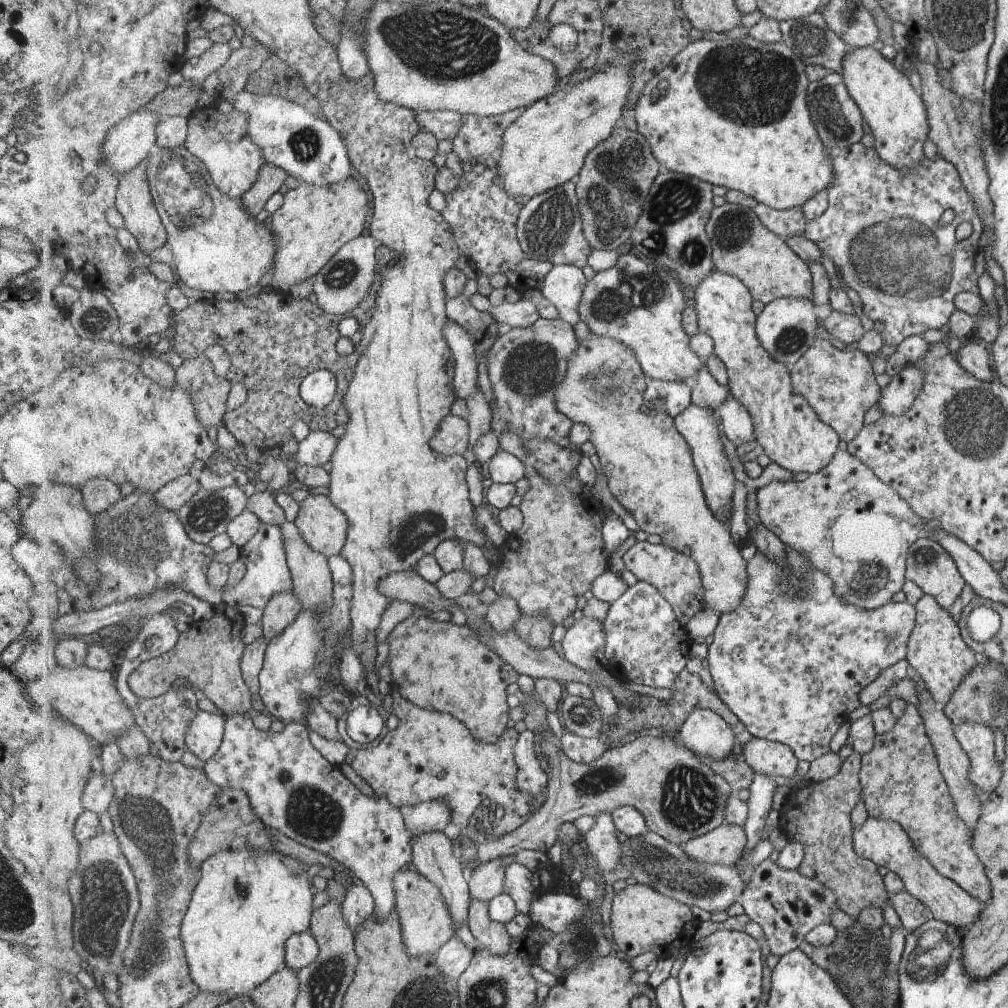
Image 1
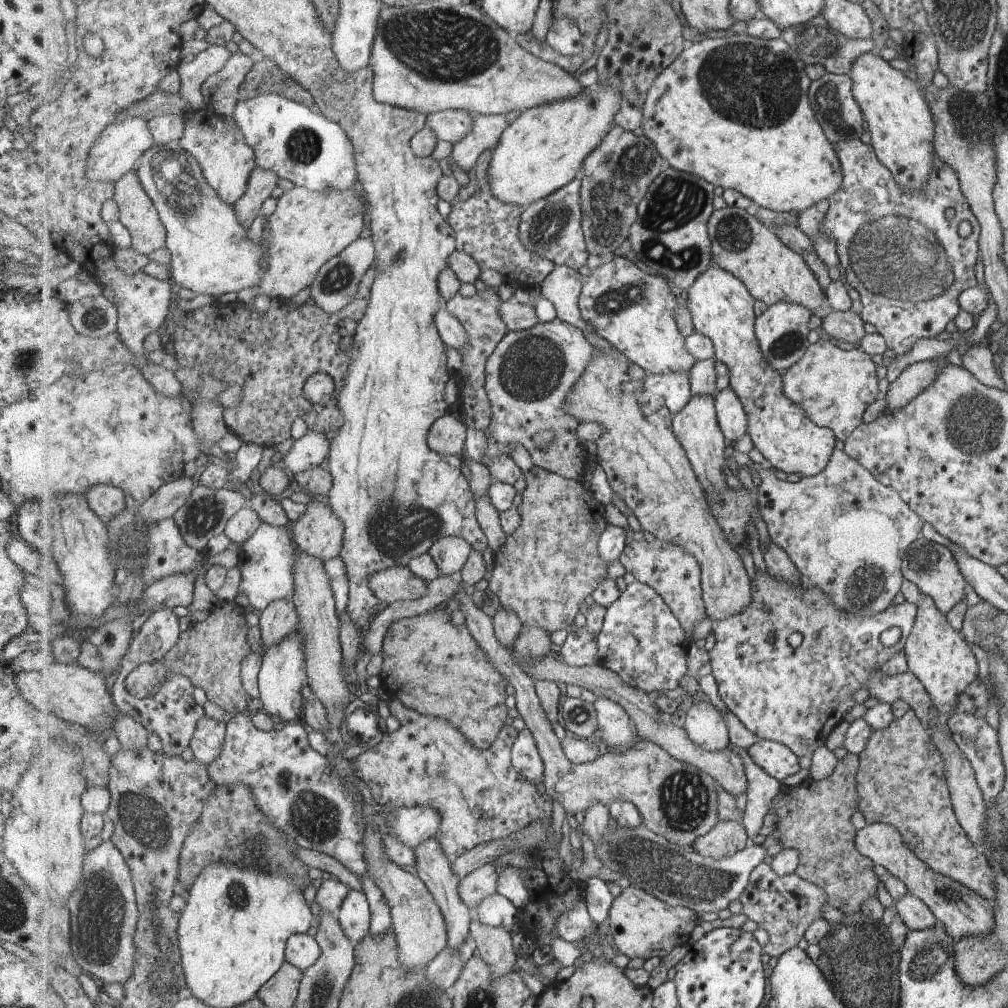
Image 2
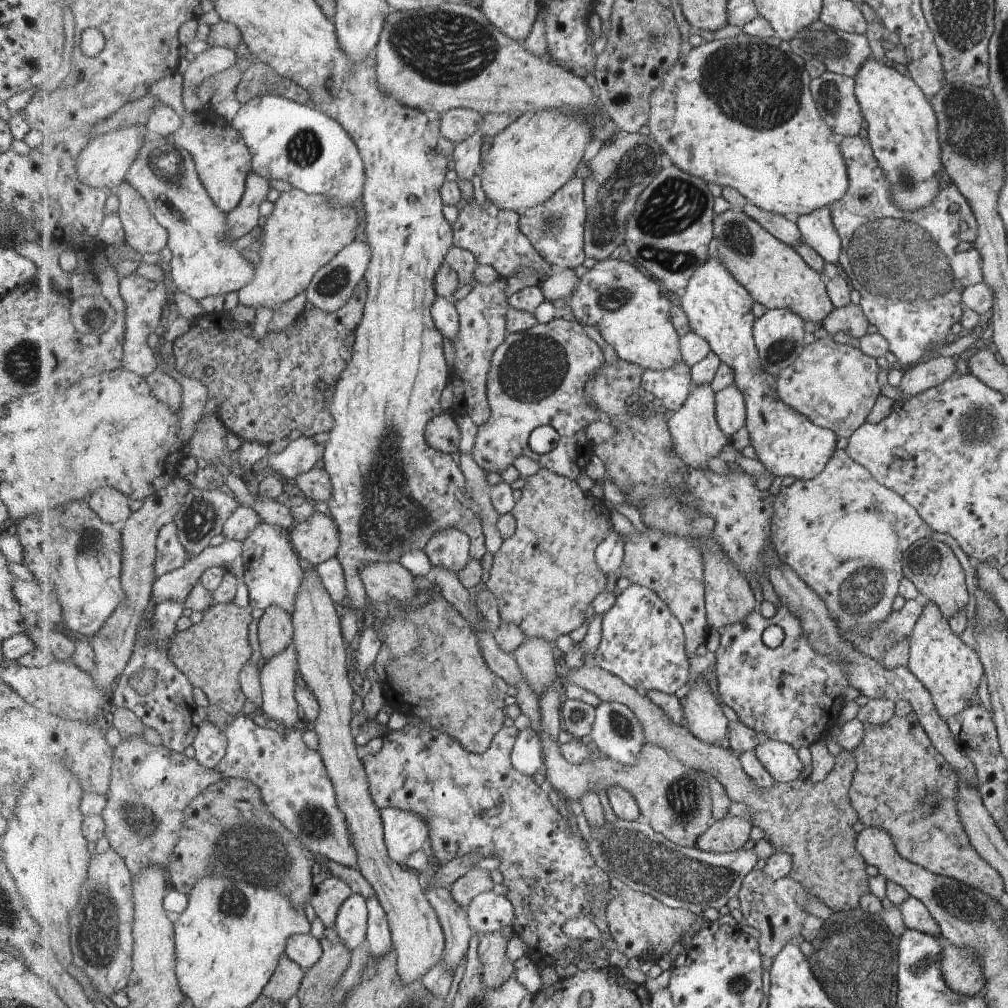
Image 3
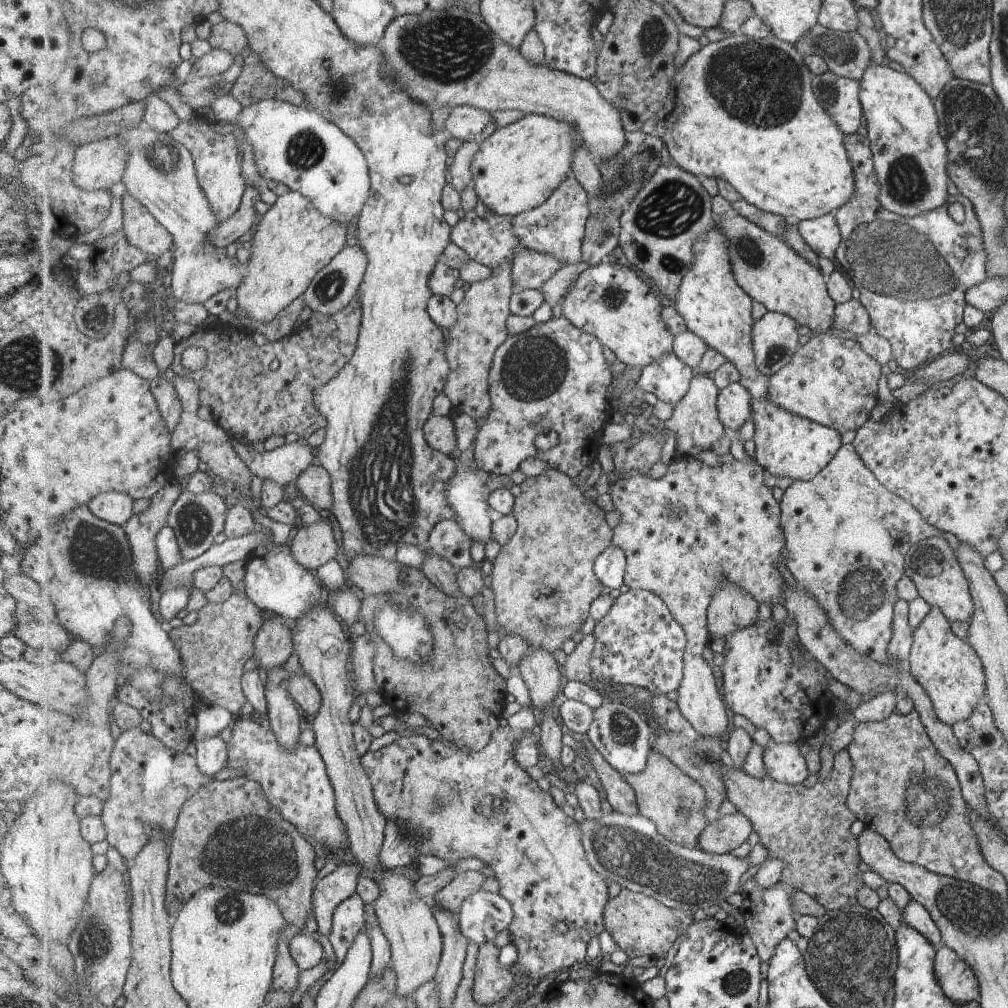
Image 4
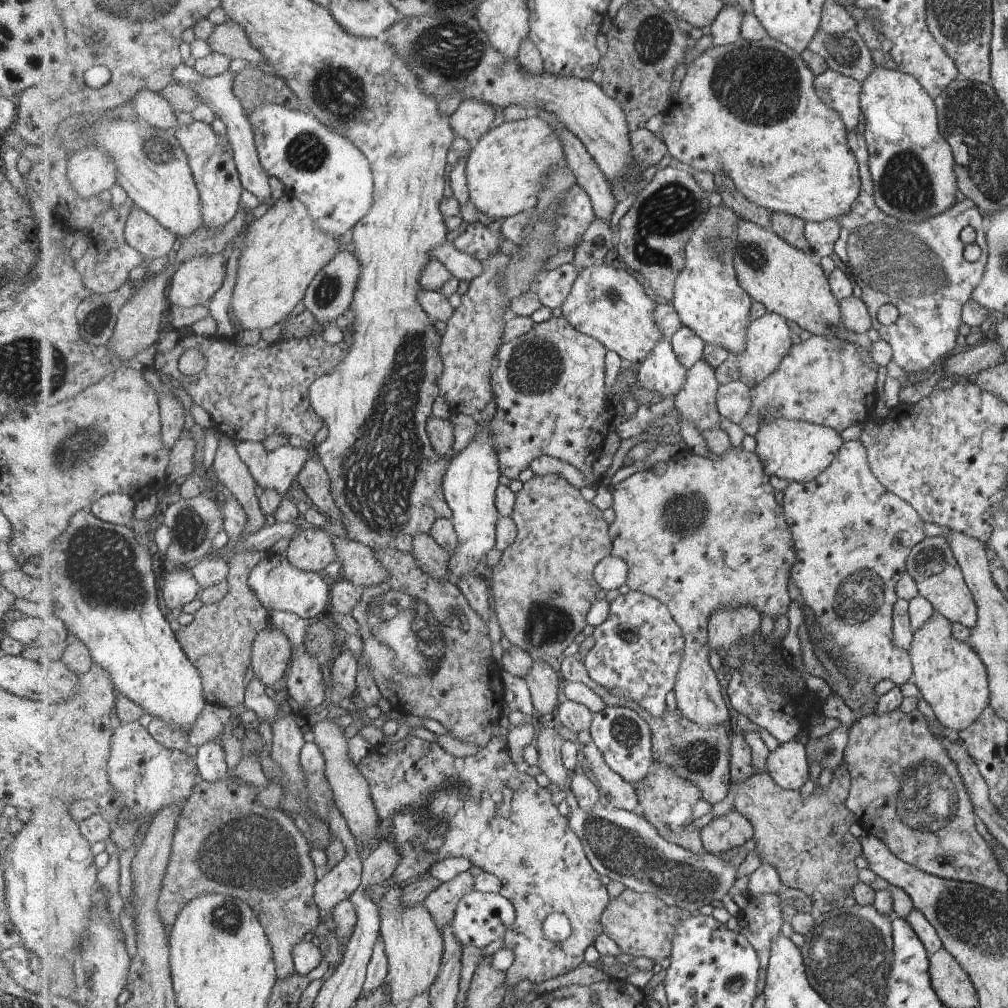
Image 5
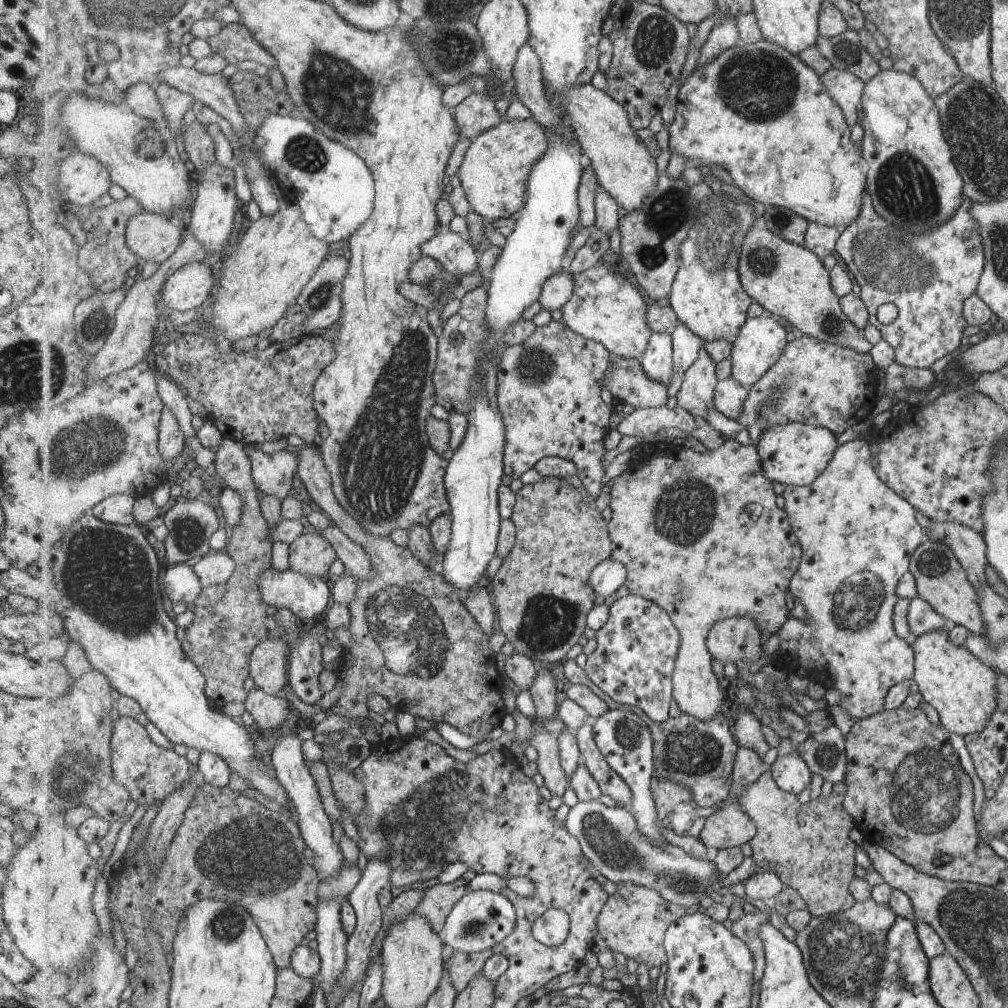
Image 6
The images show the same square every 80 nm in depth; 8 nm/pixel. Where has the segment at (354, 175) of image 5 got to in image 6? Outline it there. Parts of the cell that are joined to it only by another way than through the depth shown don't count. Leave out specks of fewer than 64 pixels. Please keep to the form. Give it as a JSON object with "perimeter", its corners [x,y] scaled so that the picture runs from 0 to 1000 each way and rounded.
{"perimeter":[[[293,111],[283,115],[269,112],[253,130],[253,141],[258,159],[271,171],[271,175],[275,175],[279,181],[287,181],[285,188],[293,190],[294,198],[302,210],[304,219],[317,237],[325,241],[346,238],[348,233],[370,212],[373,188],[367,165],[364,165],[362,159],[346,145],[332,141],[322,132],[314,129],[307,118]]]}

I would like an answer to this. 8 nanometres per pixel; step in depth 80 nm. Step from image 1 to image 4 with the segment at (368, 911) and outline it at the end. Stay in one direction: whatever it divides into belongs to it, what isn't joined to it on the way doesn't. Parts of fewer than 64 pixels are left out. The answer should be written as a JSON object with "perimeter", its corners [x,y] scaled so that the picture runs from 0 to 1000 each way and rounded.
{"perimeter":[[[352,886],[331,907],[331,918],[326,933],[332,942],[336,956],[340,956],[346,941],[363,919],[363,897]]]}

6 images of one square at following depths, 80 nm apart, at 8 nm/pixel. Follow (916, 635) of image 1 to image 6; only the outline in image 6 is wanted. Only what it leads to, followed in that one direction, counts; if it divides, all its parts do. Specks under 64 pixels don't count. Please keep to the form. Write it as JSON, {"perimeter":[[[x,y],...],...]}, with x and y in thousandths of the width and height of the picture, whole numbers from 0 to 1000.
{"perimeter":[[[925,625],[902,637],[908,654],[904,675],[915,695],[930,705],[933,718],[941,727],[956,731],[975,723],[981,709],[989,702],[988,670],[956,640],[943,637],[939,625]]]}

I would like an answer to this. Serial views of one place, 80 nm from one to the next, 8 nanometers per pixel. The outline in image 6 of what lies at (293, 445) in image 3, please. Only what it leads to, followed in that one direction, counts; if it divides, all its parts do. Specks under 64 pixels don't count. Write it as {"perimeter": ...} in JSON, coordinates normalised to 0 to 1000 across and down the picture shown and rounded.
{"perimeter":[[[243,440],[243,446],[250,458],[250,471],[256,486],[279,496],[287,492],[297,466],[297,448],[280,446],[265,450],[254,441],[247,440]]]}

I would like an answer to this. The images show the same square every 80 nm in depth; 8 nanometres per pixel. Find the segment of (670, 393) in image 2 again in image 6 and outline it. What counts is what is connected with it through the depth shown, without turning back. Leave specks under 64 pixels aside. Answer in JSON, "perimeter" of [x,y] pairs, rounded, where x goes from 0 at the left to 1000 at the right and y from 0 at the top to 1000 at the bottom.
{"perimeter":[[[648,330],[643,346],[636,355],[636,361],[643,374],[661,384],[669,374],[669,339],[662,330]]]}

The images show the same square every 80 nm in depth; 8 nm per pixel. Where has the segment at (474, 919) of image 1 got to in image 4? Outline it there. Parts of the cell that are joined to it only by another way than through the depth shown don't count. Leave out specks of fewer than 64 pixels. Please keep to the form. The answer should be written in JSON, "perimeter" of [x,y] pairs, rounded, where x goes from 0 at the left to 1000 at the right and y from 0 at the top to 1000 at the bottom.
{"perimeter":[[[483,934],[476,937],[476,943],[474,944],[474,957],[472,964],[472,980],[470,981],[470,988],[473,997],[479,995],[480,997],[491,997],[492,994],[499,992],[512,980],[509,974],[509,958],[501,958],[496,953],[496,946],[498,941],[489,934]]]}

